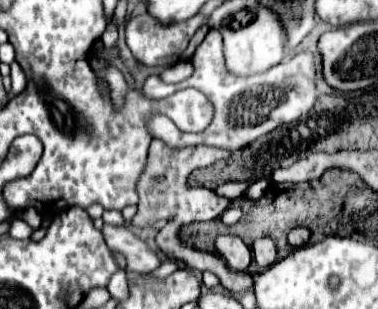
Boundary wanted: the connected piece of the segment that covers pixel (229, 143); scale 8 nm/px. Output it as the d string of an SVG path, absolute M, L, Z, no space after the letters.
M210 29L204 41L194 51L190 63L194 67L194 73L182 83L168 85L160 81L158 75L150 75L142 85L142 95L146 95L152 101L164 99L172 95L176 89L194 87L200 93L204 93L214 107L214 117L202 133L182 133L178 127L174 127L172 121L148 121L150 135L172 147L210 145L228 151L242 149L250 141L270 133L272 129L300 119L312 109L316 101L316 65L310 53L296 53L294 57L278 63L276 67L268 69L262 75L236 77L226 71L222 55L222 35L218 33L218 29Z

